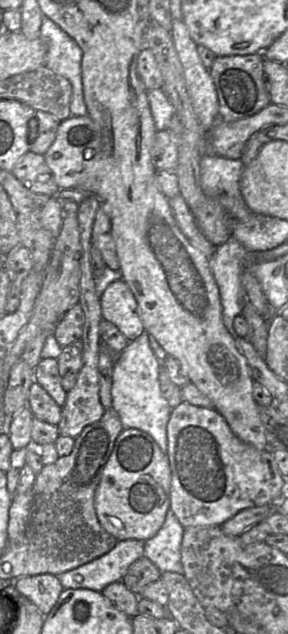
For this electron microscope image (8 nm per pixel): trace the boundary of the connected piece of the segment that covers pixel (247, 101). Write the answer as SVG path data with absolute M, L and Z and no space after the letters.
M262 52L250 55L216 56L210 75L216 87L219 102L219 120L235 121L250 117L271 103L263 82Z

